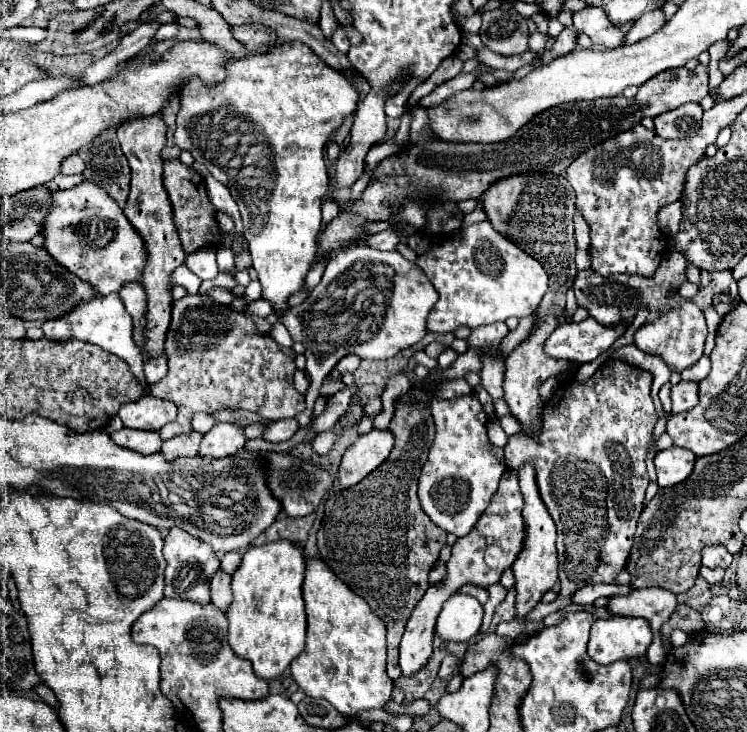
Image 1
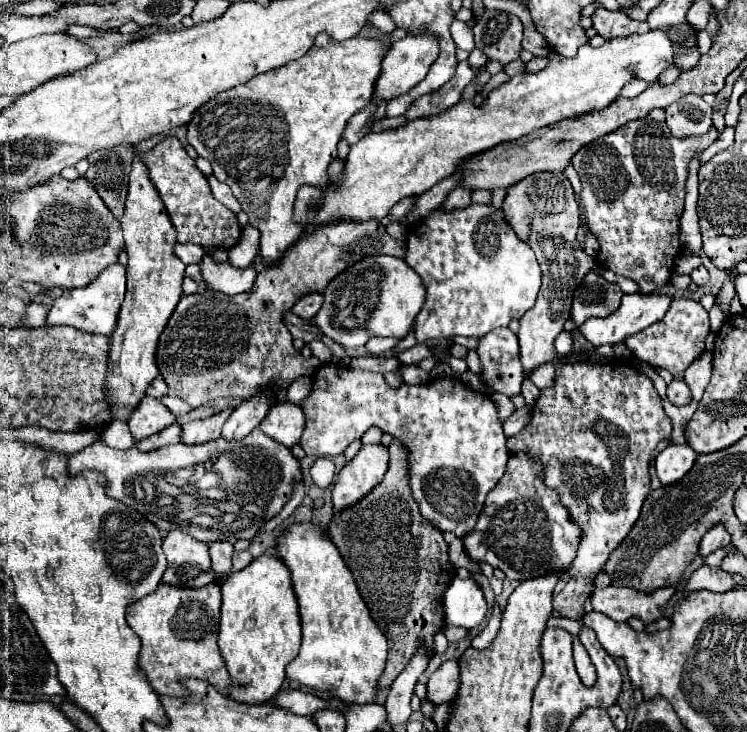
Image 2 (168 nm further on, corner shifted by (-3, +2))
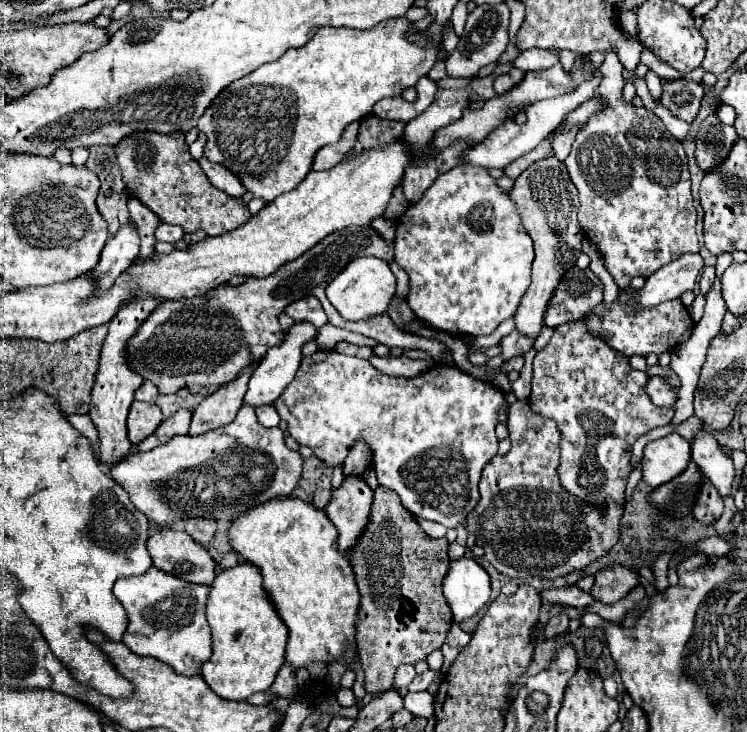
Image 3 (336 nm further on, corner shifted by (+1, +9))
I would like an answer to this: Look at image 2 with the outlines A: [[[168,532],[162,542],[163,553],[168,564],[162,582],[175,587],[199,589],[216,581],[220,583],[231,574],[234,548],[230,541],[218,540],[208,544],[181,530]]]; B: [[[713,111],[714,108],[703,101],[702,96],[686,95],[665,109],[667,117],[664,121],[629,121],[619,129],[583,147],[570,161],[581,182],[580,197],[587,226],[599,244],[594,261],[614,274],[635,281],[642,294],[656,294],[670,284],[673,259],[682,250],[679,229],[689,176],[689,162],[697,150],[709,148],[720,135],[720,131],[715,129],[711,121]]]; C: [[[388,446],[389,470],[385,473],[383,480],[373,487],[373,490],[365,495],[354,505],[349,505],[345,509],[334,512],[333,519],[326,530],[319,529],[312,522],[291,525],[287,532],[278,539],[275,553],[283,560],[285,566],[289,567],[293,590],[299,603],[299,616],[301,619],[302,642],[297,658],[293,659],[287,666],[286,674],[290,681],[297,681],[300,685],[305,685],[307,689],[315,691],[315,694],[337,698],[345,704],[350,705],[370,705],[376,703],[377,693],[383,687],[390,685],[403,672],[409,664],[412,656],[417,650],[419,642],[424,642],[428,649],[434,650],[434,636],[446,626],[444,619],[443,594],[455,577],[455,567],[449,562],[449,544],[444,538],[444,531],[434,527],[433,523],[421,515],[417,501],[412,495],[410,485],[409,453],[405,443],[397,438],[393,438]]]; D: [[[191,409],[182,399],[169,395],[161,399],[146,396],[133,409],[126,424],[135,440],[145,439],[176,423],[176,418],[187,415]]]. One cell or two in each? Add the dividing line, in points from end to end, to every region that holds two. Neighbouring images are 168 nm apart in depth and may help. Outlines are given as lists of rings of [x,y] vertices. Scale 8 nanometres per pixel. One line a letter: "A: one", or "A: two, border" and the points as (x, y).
A: two, border (209, 544), (208, 553), (211, 567), (217, 580)
B: two, border (664, 121), (670, 132), (677, 137), (702, 134), (707, 132), (712, 125)
C: two, border (326, 530), (352, 575), (370, 616), (387, 640), (384, 669), (377, 680), (379, 688)
D: two, border (160, 399), (167, 408), (176, 417)

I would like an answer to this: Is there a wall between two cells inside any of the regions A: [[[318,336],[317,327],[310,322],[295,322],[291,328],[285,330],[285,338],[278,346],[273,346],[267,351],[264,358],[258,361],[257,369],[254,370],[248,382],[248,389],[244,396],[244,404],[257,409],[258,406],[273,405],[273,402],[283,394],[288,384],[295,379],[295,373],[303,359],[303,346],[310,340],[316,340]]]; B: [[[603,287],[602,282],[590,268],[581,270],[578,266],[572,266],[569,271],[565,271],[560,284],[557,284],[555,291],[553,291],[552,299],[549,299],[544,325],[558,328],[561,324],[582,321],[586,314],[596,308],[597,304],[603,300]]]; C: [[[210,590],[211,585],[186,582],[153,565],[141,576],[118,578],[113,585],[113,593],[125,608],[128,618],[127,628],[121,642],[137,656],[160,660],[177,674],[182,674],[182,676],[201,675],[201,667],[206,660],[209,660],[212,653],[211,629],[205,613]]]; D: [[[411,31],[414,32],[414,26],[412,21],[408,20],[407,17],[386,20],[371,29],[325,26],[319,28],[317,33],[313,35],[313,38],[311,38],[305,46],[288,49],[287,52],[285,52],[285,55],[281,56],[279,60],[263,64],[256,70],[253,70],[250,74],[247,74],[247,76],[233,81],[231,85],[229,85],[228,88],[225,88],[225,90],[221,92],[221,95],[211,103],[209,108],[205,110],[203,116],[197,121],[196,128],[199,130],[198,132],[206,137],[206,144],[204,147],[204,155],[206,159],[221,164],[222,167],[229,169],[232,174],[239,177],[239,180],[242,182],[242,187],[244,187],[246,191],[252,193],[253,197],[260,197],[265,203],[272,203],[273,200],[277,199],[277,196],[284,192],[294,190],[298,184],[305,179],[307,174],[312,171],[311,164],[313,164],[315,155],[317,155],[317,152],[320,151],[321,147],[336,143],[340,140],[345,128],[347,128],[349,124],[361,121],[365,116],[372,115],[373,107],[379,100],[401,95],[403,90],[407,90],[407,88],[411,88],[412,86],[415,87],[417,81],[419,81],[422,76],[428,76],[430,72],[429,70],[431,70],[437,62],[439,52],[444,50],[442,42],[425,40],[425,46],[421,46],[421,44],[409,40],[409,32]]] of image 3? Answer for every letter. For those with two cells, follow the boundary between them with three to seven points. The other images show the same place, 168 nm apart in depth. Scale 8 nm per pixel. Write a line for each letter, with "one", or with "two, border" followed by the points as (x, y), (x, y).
A: one
B: one
C: one
D: one

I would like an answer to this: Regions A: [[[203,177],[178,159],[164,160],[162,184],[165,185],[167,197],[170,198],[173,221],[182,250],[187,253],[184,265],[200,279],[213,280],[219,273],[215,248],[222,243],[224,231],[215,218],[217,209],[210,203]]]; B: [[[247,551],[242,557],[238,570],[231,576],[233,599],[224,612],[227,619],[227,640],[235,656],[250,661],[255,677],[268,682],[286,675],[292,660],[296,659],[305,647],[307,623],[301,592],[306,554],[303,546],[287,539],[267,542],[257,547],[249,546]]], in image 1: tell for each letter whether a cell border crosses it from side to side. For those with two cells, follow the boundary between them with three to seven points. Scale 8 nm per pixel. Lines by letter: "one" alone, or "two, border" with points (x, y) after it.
A: two, border (214, 249), (212, 247), (200, 248), (187, 254)
B: one

